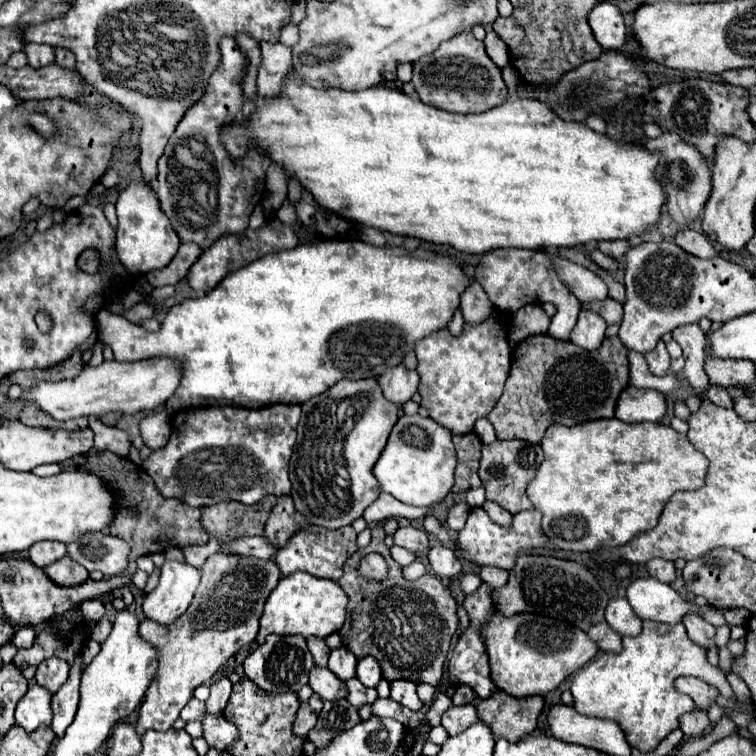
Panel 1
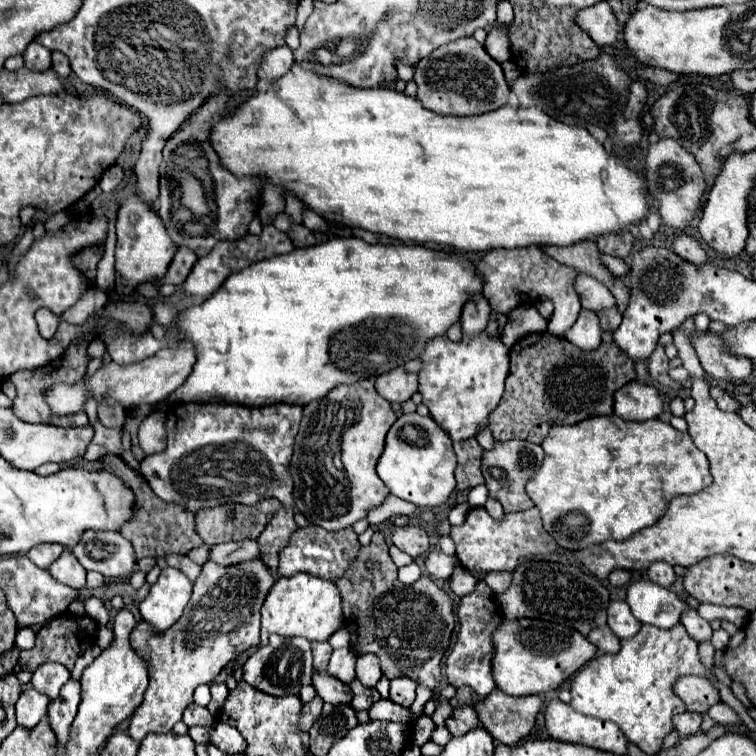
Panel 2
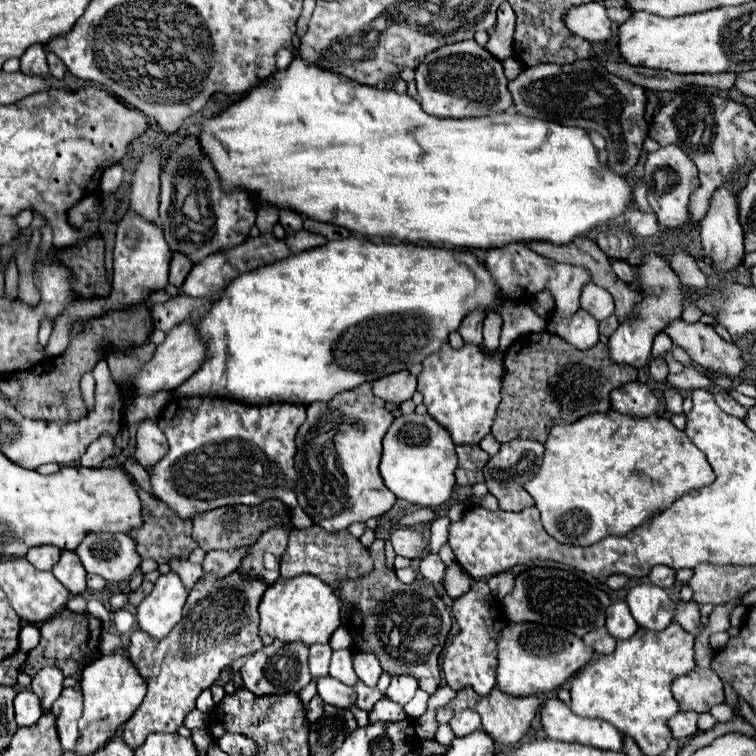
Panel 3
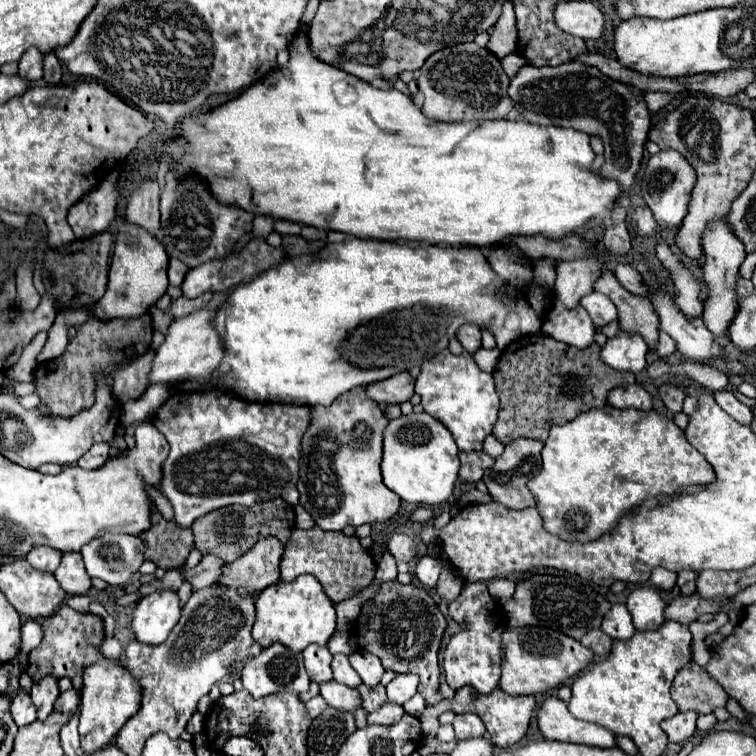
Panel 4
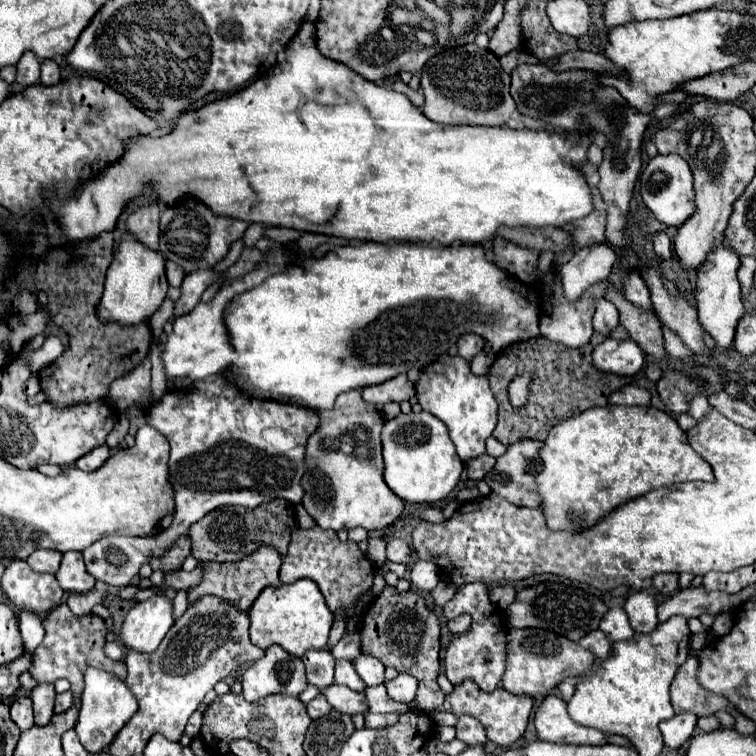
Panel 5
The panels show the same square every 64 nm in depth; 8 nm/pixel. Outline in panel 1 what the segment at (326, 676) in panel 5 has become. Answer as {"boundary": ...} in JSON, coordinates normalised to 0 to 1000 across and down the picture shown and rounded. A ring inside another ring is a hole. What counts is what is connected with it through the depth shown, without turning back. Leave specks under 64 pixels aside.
{"boundary":[[[407,844],[407,857],[415,865],[418,881],[429,884],[434,878],[434,868],[437,868],[437,857],[431,854],[431,849],[423,844]]]}

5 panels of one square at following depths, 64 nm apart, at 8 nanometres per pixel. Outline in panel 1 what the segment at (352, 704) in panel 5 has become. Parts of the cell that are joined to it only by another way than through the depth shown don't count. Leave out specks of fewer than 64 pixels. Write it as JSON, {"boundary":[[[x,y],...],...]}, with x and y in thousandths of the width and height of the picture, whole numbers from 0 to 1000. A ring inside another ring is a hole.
{"boundary":[[[413,884],[410,889],[410,907],[426,926],[452,926],[460,921],[458,905],[447,894],[442,894],[434,884]]]}

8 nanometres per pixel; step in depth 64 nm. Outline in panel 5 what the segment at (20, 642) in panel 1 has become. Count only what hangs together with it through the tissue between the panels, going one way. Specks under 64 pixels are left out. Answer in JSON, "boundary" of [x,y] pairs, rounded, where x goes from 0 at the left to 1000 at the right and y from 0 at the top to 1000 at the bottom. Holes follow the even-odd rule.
{"boundary":[[[21,810],[21,817],[24,817],[24,833],[29,839],[29,847],[32,847],[32,857],[37,865],[42,865],[48,860],[48,854],[56,849],[58,844],[58,831],[56,831],[56,820],[50,812],[45,810]]]}

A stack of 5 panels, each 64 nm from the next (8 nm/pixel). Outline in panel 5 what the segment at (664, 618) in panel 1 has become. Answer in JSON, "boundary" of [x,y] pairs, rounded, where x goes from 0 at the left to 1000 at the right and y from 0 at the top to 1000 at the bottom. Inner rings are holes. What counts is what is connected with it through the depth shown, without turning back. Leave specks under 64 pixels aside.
{"boundary":[[[841,783],[828,794],[828,812],[839,836],[862,836],[870,828],[868,815],[868,796],[854,783]]]}

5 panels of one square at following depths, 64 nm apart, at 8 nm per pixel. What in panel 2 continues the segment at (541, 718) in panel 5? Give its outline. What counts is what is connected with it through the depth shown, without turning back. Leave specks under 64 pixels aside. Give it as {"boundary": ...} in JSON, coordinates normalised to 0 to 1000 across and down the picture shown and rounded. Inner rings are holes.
{"boundary":[[[738,923],[728,926],[720,942],[722,966],[733,979],[762,981],[810,997],[828,997],[828,976],[810,955],[765,944]]]}

